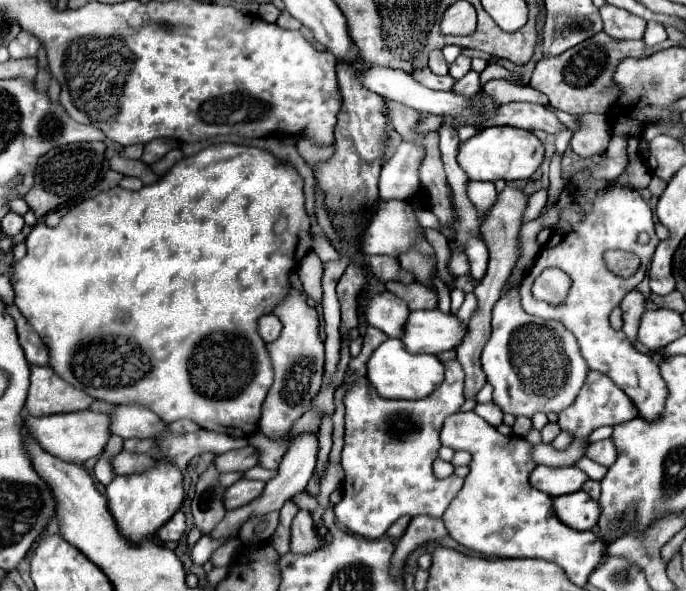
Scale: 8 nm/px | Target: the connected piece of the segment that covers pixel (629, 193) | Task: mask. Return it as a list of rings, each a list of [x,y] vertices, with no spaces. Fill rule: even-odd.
[[[603,180],[587,182],[585,186],[573,190],[571,196],[573,196],[573,204],[561,210],[559,222],[553,228],[553,234],[549,238],[551,244],[545,244],[541,248],[533,266],[529,268],[529,272],[523,276],[519,284],[519,296],[521,296],[523,310],[533,316],[563,322],[565,328],[571,330],[573,336],[577,338],[581,356],[585,358],[589,368],[599,370],[605,376],[609,376],[633,400],[633,404],[639,408],[639,416],[647,420],[655,420],[655,416],[663,410],[663,398],[667,398],[667,386],[663,384],[663,378],[659,374],[659,364],[651,360],[651,356],[637,352],[627,340],[627,336],[623,336],[623,332],[619,330],[613,330],[609,324],[611,310],[619,306],[625,294],[631,292],[631,288],[637,288],[641,280],[647,276],[651,256],[659,244],[659,238],[655,236],[653,212],[637,190],[619,186],[613,182],[603,182]],[[641,232],[647,232],[651,236],[649,244],[637,242],[637,236]],[[605,250],[635,252],[641,258],[641,268],[631,278],[615,276],[603,262]],[[553,266],[569,274],[573,280],[569,296],[563,306],[551,306],[547,302],[537,302],[531,296],[533,280],[545,268],[553,268]]]

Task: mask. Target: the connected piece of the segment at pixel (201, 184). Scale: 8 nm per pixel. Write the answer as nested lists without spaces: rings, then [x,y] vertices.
[[[213,144],[195,156],[179,160],[159,182],[143,186],[139,192],[129,192],[123,188],[111,188],[79,202],[69,210],[59,226],[51,228],[43,220],[37,222],[27,236],[27,254],[23,260],[13,264],[11,286],[15,292],[15,306],[21,310],[25,320],[39,334],[49,350],[49,366],[59,378],[73,384],[75,388],[87,392],[97,400],[111,404],[139,404],[155,412],[163,422],[175,422],[181,418],[193,420],[201,428],[223,432],[235,438],[247,438],[257,430],[261,416],[261,404],[273,384],[271,360],[267,356],[265,342],[257,334],[257,318],[269,314],[275,304],[279,304],[289,288],[289,272],[297,268],[301,258],[311,250],[309,236],[311,220],[305,210],[303,180],[297,170],[289,164],[279,162],[265,150],[237,144]]]

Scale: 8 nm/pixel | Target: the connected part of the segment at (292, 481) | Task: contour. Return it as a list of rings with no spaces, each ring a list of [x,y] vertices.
[[[303,434],[303,436],[297,436],[291,444],[291,448],[287,450],[287,454],[283,456],[281,460],[281,466],[279,466],[279,474],[267,482],[265,490],[261,496],[257,496],[255,500],[251,500],[249,504],[241,506],[241,508],[235,508],[235,510],[229,510],[225,514],[225,518],[219,522],[219,526],[209,534],[211,538],[219,540],[219,538],[231,538],[231,536],[237,536],[239,528],[243,526],[243,522],[255,518],[255,516],[265,516],[265,514],[271,514],[271,512],[279,512],[281,506],[291,498],[295,496],[297,492],[303,492],[309,478],[313,476],[313,470],[315,470],[315,462],[317,462],[317,452],[319,452],[319,444],[317,444],[317,434]]]

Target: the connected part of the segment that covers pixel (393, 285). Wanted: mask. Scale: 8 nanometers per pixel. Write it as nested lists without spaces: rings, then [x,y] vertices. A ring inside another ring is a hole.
[[[416,281],[408,285],[401,284],[401,282],[389,282],[387,290],[391,290],[395,296],[403,298],[411,310],[437,306],[437,294]]]

